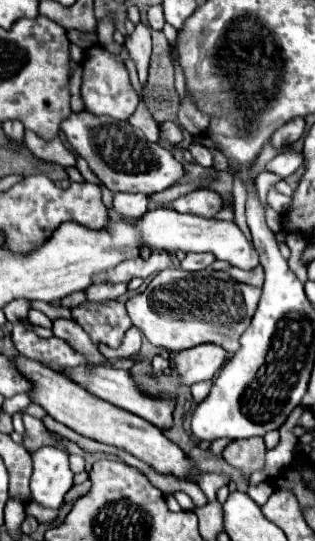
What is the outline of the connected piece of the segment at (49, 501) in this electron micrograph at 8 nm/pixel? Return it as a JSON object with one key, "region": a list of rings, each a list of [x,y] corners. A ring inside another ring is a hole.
{"region":[[[40,447],[30,455],[34,467],[30,479],[32,501],[42,507],[58,509],[64,501],[64,495],[70,491],[74,483],[68,453],[64,453],[58,447]]]}

